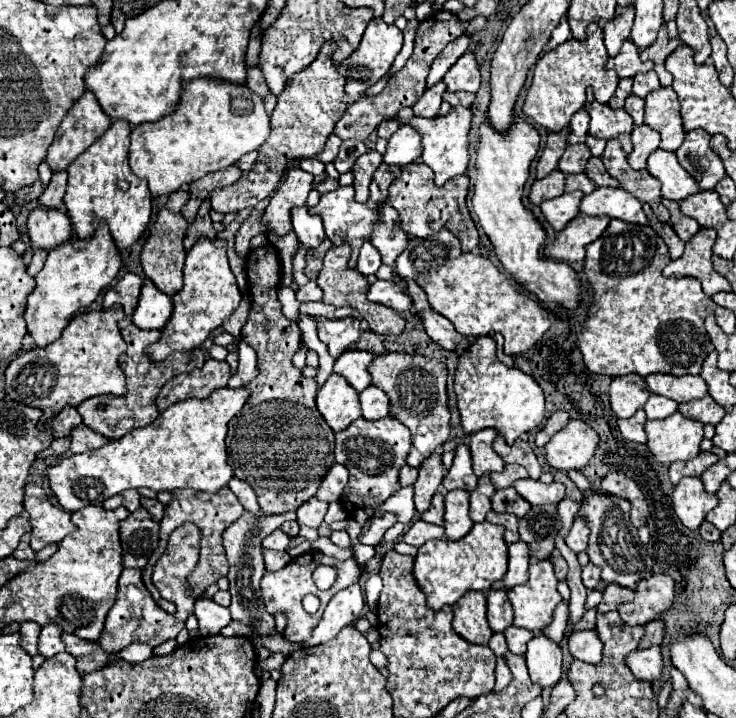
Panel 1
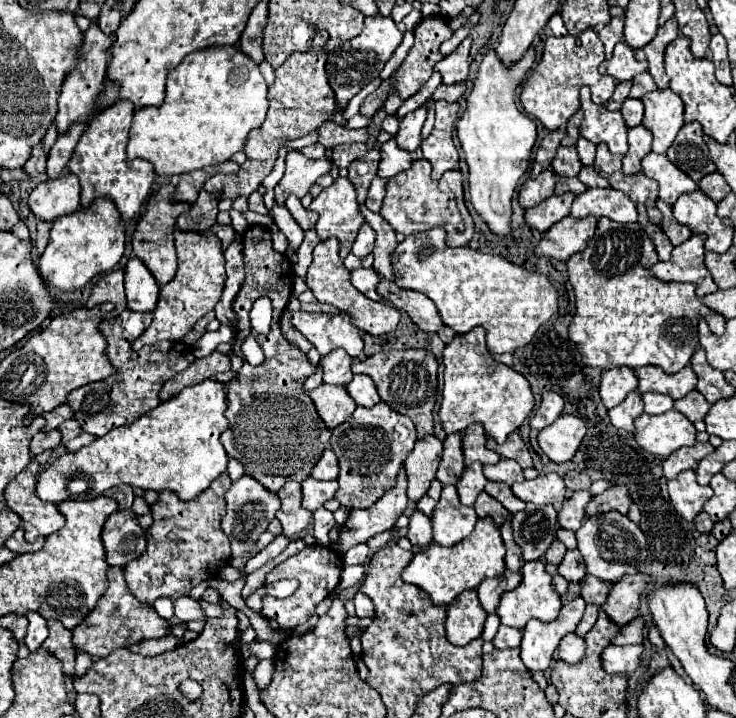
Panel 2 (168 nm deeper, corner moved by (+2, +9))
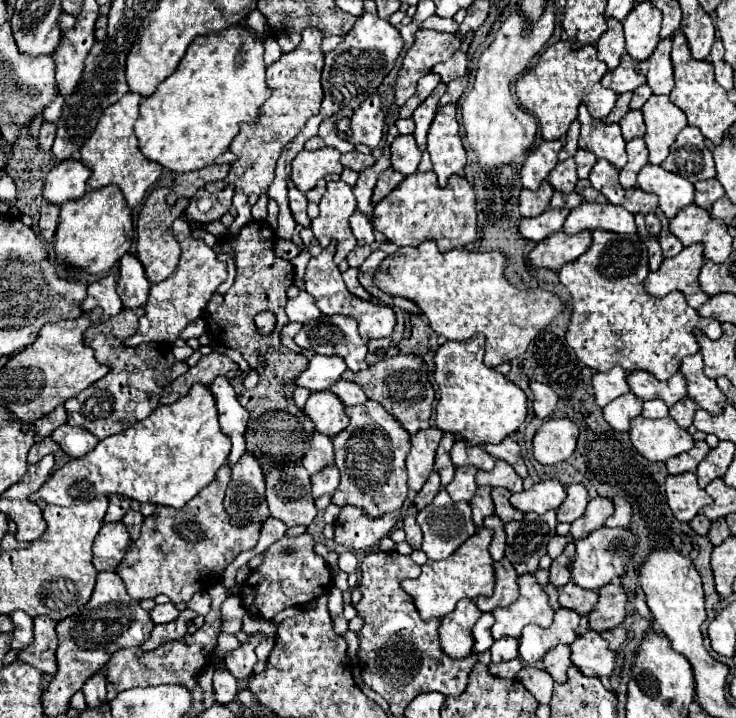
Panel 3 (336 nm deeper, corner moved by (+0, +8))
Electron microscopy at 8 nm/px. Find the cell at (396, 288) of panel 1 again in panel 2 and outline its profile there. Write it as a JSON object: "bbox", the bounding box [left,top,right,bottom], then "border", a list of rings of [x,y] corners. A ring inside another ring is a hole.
{"bbox":[350,267,382,301],"border":[[[364,267],[354,269],[354,271],[350,273],[350,283],[352,283],[362,295],[366,295],[368,299],[372,299],[372,301],[382,301],[382,297],[376,293],[378,275],[376,275],[374,269],[364,269]]]}

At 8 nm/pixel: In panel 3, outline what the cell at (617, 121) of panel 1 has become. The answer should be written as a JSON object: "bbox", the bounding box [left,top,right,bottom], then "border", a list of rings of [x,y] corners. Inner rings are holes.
{"bbox":[578,104,626,168],"border":[[[586,104],[578,108],[578,122],[582,124],[578,146],[596,154],[596,158],[604,158],[612,162],[616,168],[626,164],[626,140],[620,134],[620,124],[608,124],[590,116]]]}

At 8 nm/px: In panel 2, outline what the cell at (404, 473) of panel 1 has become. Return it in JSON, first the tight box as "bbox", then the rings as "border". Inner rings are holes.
{"bbox":[338,469,406,551],"border":[[[402,469],[396,487],[378,499],[370,509],[350,509],[350,519],[340,525],[338,547],[342,551],[348,551],[350,547],[364,543],[378,533],[394,529],[394,523],[404,513],[406,503],[406,473]]]}

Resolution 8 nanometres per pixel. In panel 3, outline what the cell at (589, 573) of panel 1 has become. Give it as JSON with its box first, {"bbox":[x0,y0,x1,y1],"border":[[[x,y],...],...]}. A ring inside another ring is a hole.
{"bbox":[550,542,576,586],"border":[[[568,542],[566,544],[566,548],[564,548],[564,552],[552,562],[552,566],[550,566],[550,582],[554,584],[554,586],[564,586],[568,580],[570,580],[570,576],[572,576],[572,560],[574,560],[574,556],[576,556],[576,548],[574,548],[574,542]]]}

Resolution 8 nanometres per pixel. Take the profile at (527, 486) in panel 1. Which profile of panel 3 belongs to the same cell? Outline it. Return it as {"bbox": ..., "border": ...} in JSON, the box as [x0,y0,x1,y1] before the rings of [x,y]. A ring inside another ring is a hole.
{"bbox":[510,478,566,514],"border":[[[554,478],[542,480],[534,484],[530,490],[522,490],[510,496],[514,508],[522,512],[536,512],[536,514],[556,510],[564,500],[566,500],[566,490]]]}

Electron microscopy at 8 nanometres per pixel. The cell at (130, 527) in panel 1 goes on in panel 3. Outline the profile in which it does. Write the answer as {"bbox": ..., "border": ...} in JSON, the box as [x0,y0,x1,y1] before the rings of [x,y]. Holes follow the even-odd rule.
{"bbox":[94,522,132,570],"border":[[[106,522],[94,540],[94,566],[98,570],[116,570],[132,546],[132,536],[122,522]]]}

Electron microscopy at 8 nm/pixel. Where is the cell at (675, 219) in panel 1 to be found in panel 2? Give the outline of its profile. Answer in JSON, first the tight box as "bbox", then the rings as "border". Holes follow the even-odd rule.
{"bbox":[656,199,692,245],"border":[[[660,199],[656,201],[656,207],[662,211],[662,223],[660,223],[660,227],[662,227],[662,231],[666,233],[666,237],[670,239],[670,243],[672,245],[680,245],[680,243],[684,243],[686,239],[690,239],[690,235],[692,235],[692,231],[690,229],[686,229],[684,225],[680,225],[680,223],[676,223],[674,221],[674,215],[672,215],[672,207],[670,205],[666,205],[666,203],[662,203]]]}

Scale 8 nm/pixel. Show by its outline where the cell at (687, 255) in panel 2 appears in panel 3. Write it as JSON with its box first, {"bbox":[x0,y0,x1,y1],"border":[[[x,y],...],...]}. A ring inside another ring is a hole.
{"bbox":[644,242,708,310],"border":[[[698,242],[686,246],[678,256],[666,258],[656,272],[648,274],[648,278],[644,280],[646,290],[658,298],[666,296],[672,290],[680,290],[688,298],[688,304],[698,310],[708,300],[708,296],[700,290],[698,284],[702,264],[704,264],[702,244]]]}

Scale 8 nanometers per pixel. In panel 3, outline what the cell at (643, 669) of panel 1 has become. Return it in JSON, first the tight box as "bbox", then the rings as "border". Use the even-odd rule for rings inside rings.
{"bbox":[570,630,618,678],"border":[[[588,630],[584,636],[578,636],[570,648],[572,664],[578,666],[584,676],[610,678],[614,674],[618,652],[610,650],[606,640],[598,632]]]}

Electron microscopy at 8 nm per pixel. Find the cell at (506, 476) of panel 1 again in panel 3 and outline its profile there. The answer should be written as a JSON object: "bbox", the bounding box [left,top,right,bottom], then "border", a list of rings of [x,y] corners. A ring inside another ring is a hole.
{"bbox":[476,460,522,492],"border":[[[496,460],[496,466],[488,472],[478,470],[476,482],[478,486],[492,486],[492,488],[502,486],[502,488],[508,488],[510,492],[522,492],[522,478],[504,460]]]}

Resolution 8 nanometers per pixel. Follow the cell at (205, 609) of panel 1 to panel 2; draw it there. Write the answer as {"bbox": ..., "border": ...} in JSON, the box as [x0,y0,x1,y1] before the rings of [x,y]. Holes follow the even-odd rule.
{"bbox":[174,595,206,623],"border":[[[188,595],[174,601],[174,617],[184,621],[184,623],[188,623],[192,619],[204,619],[206,621],[206,617],[202,613],[202,607],[200,607],[200,601],[190,599]]]}

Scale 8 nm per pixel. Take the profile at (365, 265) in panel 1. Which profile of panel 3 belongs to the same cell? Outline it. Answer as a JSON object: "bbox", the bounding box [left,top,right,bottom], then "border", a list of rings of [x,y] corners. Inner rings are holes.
{"bbox":[350,212,374,246],"border":[[[354,212],[352,220],[350,220],[350,228],[358,240],[358,246],[366,246],[366,244],[372,244],[374,242],[374,228],[372,228],[372,222],[362,214],[362,212]]]}

